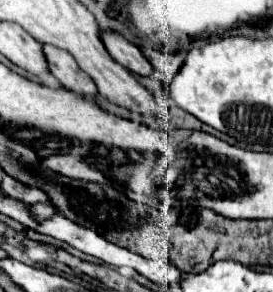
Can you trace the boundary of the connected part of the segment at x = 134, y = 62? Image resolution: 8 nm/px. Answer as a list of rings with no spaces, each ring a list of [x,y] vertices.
[[[115,31],[101,33],[101,39],[103,39],[109,55],[117,63],[125,65],[131,73],[141,75],[141,77],[149,77],[153,73],[153,65],[145,59],[145,55],[135,45],[131,45],[127,39],[123,39],[119,33],[115,33]]]

